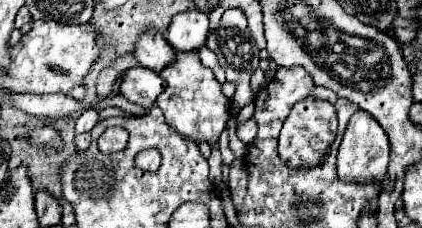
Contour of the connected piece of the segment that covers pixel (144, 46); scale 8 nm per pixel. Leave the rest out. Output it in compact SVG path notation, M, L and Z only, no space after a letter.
M152 28L152 32L144 32L144 36L140 36L140 40L136 42L134 56L136 56L140 66L150 68L154 72L160 72L162 68L172 64L174 50L166 42L166 38Z

